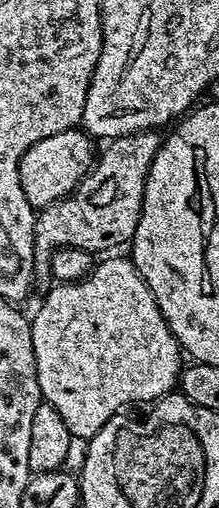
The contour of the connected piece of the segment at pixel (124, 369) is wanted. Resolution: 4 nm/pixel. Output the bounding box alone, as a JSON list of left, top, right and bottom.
[31,256,182,440]

